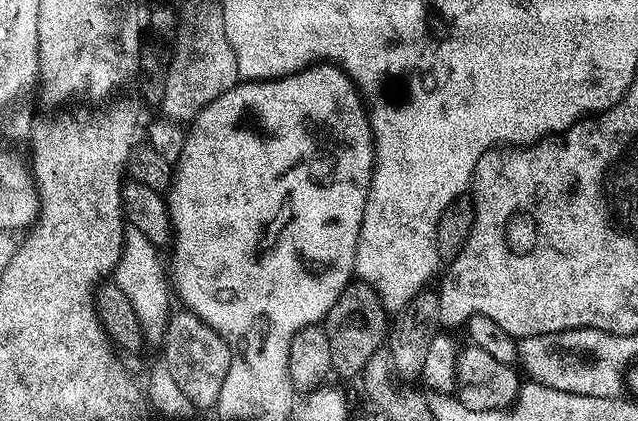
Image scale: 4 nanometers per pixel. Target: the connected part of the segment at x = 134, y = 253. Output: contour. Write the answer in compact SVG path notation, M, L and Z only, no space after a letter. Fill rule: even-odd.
M128 226L123 239L123 255L113 272L113 282L119 286L121 293L125 293L125 297L129 297L137 313L137 321L141 321L143 326L143 336L149 341L162 340L167 332L167 321L173 314L173 287L169 282L168 268L165 263L163 267L163 259L159 255L162 255L160 248L155 247L141 229Z

